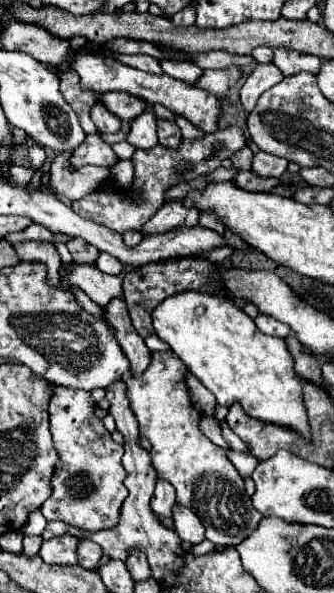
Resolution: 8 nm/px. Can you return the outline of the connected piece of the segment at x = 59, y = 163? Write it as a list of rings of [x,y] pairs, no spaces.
[[[62,151],[54,157],[50,167],[50,185],[42,185],[46,191],[56,191],[72,201],[88,195],[102,181],[102,167],[82,167],[70,171],[72,151]]]

